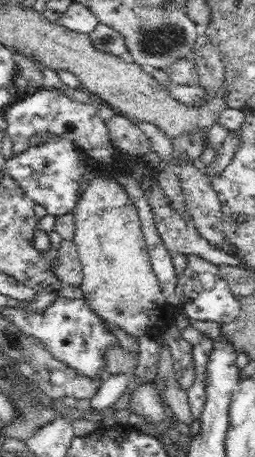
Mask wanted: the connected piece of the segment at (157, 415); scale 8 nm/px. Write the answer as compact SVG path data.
M151 382L140 384L130 393L129 411L142 415L149 423L155 424L164 421L164 407L160 402L160 396Z

